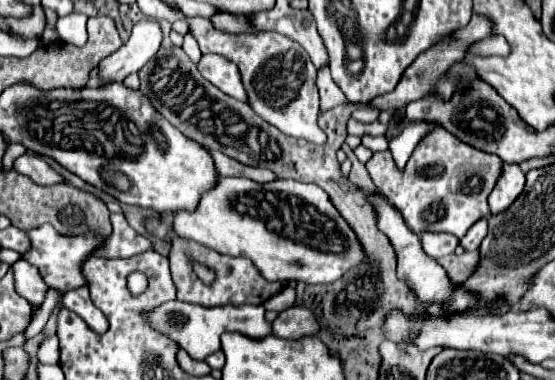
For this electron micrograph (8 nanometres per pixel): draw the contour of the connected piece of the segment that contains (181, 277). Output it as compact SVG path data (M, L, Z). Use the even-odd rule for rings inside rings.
M180 239L178 243L172 245L170 249L170 271L172 271L172 281L178 289L178 299L180 301L188 301L188 303L196 303L196 305L204 305L204 307L216 307L216 305L242 305L242 303L250 303L250 305L262 305L266 299L270 299L272 295L276 295L286 283L272 283L266 281L260 271L254 267L254 263L246 257L232 257L230 255L220 255L216 251L210 251L208 247L202 247L200 243L194 241L184 241ZM190 257L216 267L216 275L218 279L212 285L204 285L202 281L198 281L198 277L194 275L192 267L190 267Z

